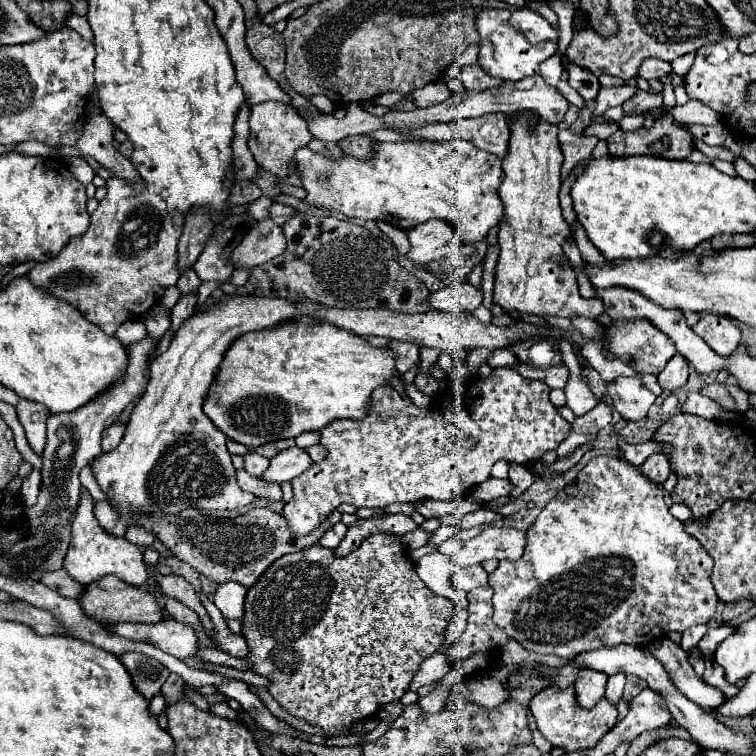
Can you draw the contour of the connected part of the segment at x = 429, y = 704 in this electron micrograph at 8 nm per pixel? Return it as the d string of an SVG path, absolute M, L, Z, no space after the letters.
M435 688L425 698L419 700L419 706L425 710L425 714L435 714L445 706L445 700L449 698L449 688Z

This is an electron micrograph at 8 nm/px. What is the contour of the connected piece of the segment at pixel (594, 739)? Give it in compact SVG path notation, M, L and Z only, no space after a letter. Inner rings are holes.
M549 686L547 690L541 690L531 702L531 712L537 722L537 730L543 734L543 738L549 740L551 746L563 748L565 752L577 752L577 750L597 746L597 742L617 724L617 708L615 706L611 706L603 698L595 708L585 710L577 704L573 688L557 690L557 688Z

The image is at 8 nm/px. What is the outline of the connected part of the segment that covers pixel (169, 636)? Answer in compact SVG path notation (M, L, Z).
M173 618L161 620L157 624L117 624L107 626L109 630L115 630L119 636L137 640L137 642L149 642L163 652L185 660L189 656L197 654L197 636L193 626L185 626L183 622L177 622Z

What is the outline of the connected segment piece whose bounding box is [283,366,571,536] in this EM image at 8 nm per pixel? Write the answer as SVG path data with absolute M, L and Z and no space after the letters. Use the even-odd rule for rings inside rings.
M511 366L495 368L491 378L477 378L469 390L465 406L453 406L445 410L421 410L409 398L399 396L391 386L375 388L371 394L371 406L365 420L335 420L321 430L321 444L329 450L327 458L313 464L301 476L291 480L293 500L285 504L283 516L293 534L305 536L313 532L329 514L343 502L357 508L383 508L393 502L419 502L419 500L455 500L467 496L475 486L489 478L491 466L497 460L509 460L517 464L529 464L539 460L547 450L557 446L569 436L571 424L563 420L557 408L549 400L551 388L539 380L527 380ZM457 422L473 422L467 430L461 430ZM459 436L475 440L475 448L461 450L455 446Z

